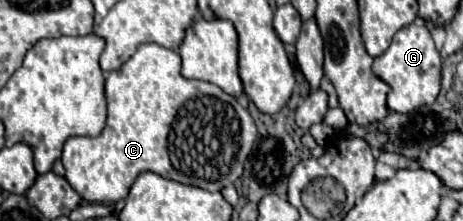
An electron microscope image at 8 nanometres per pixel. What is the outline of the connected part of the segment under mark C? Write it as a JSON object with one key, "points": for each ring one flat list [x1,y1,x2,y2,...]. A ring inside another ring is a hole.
{"points":[[157,43,139,45,135,55,107,75,105,97,109,107,107,123,101,135,69,137,63,145,61,161,65,165,65,179,83,199,91,203,117,203,127,197,137,175,145,171,153,171,165,179,195,185,207,191,221,191,241,177,243,165,257,137,257,127,249,111,217,85,185,79,181,75,181,59,177,51,165,49]]}

